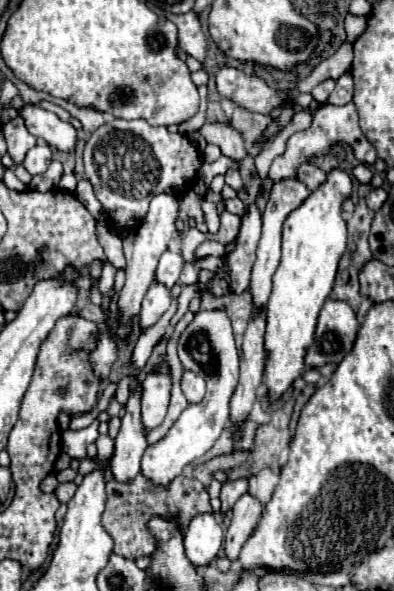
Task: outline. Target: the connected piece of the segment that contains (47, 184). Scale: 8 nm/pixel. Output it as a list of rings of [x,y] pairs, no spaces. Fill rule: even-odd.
[[[52,162],[50,168],[40,174],[40,176],[32,176],[32,182],[28,184],[30,190],[54,190],[58,188],[58,182],[60,182],[60,176],[62,176],[62,164],[60,162]]]

